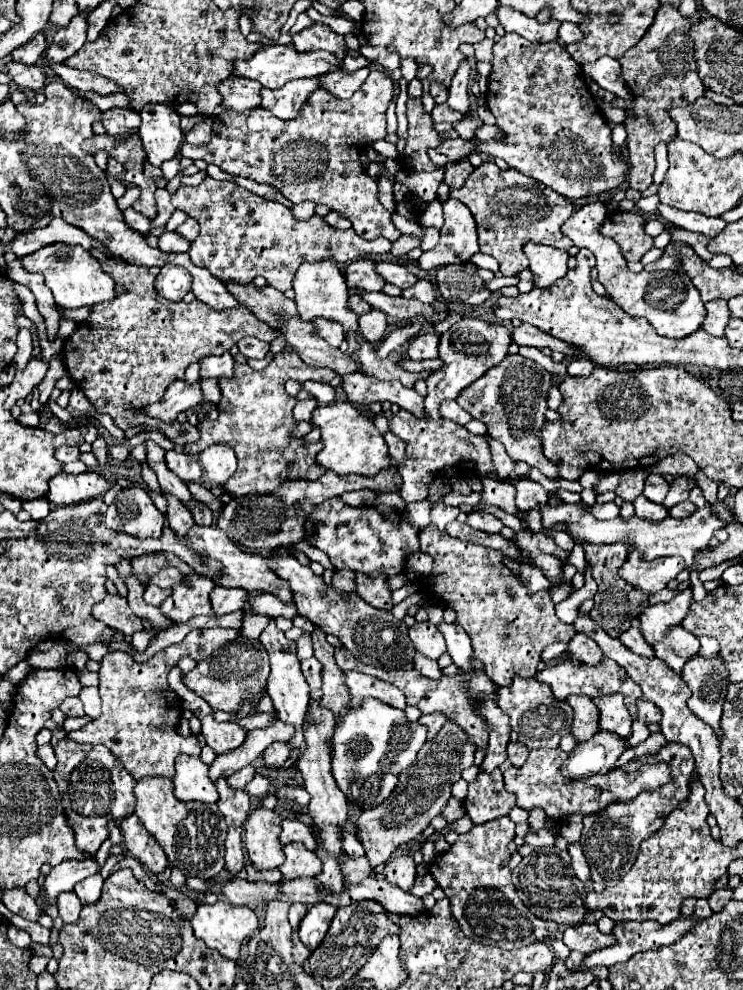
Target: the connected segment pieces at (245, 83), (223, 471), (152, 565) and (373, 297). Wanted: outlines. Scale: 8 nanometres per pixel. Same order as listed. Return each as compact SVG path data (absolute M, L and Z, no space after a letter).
M227 77L219 85L219 93L223 95L221 105L217 107L215 115L219 115L225 109L233 109L237 113L257 107L261 103L261 83L253 79L241 79L241 77Z
M213 445L201 453L201 465L209 481L217 485L225 485L229 477L237 471L237 457L233 455L231 447Z
M153 553L153 555L141 555L137 559L131 559L131 565L143 587L147 587L147 577L155 575L161 567L169 565L169 559L165 557L165 553Z
M353 289L353 293L363 297L375 309L379 309L385 315L395 317L395 319L415 319L415 315L419 315L427 323L435 323L435 321L441 321L445 317L445 313L435 313L431 305L417 303L413 299L391 297L391 295L385 295L383 291L357 291L357 289Z

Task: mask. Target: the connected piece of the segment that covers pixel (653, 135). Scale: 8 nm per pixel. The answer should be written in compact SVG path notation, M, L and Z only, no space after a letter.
M661 5L653 25L643 35L643 39L619 59L621 75L635 103L633 113L627 115L623 121L629 135L627 137L627 153L629 153L627 183L631 189L645 191L653 183L655 145L661 141L671 143L677 137L675 123L669 119L669 107L691 105L697 97L705 95L705 85L697 75L697 63L693 59L693 39L689 37L689 27L691 27L691 19L683 17L677 11L677 7Z

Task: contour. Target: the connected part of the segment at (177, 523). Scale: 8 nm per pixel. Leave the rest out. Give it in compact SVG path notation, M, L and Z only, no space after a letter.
M167 495L167 521L171 525L173 531L177 531L177 535L185 535L185 531L189 531L189 527L193 527L193 515L189 515L189 509L177 499Z

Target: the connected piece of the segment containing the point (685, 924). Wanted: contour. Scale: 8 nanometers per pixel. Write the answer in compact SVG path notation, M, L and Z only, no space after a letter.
M695 915L677 917L673 923L667 923L667 925L653 923L651 919L645 923L617 921L617 925L613 929L617 943L603 951L595 951L595 953L587 955L583 961L583 967L597 967L597 965L611 967L615 963L631 959L639 951L649 951L649 949L655 949L661 945L675 943L697 921L701 921L701 919Z

